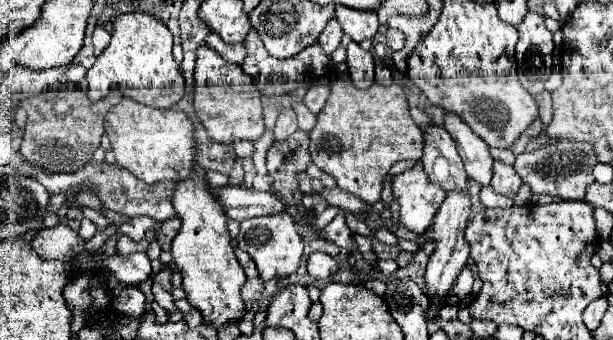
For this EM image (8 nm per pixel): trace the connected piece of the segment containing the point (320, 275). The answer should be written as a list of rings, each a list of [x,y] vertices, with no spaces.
[[[318,251],[308,256],[308,273],[317,280],[330,278],[338,272],[338,269],[337,261],[326,253]]]

